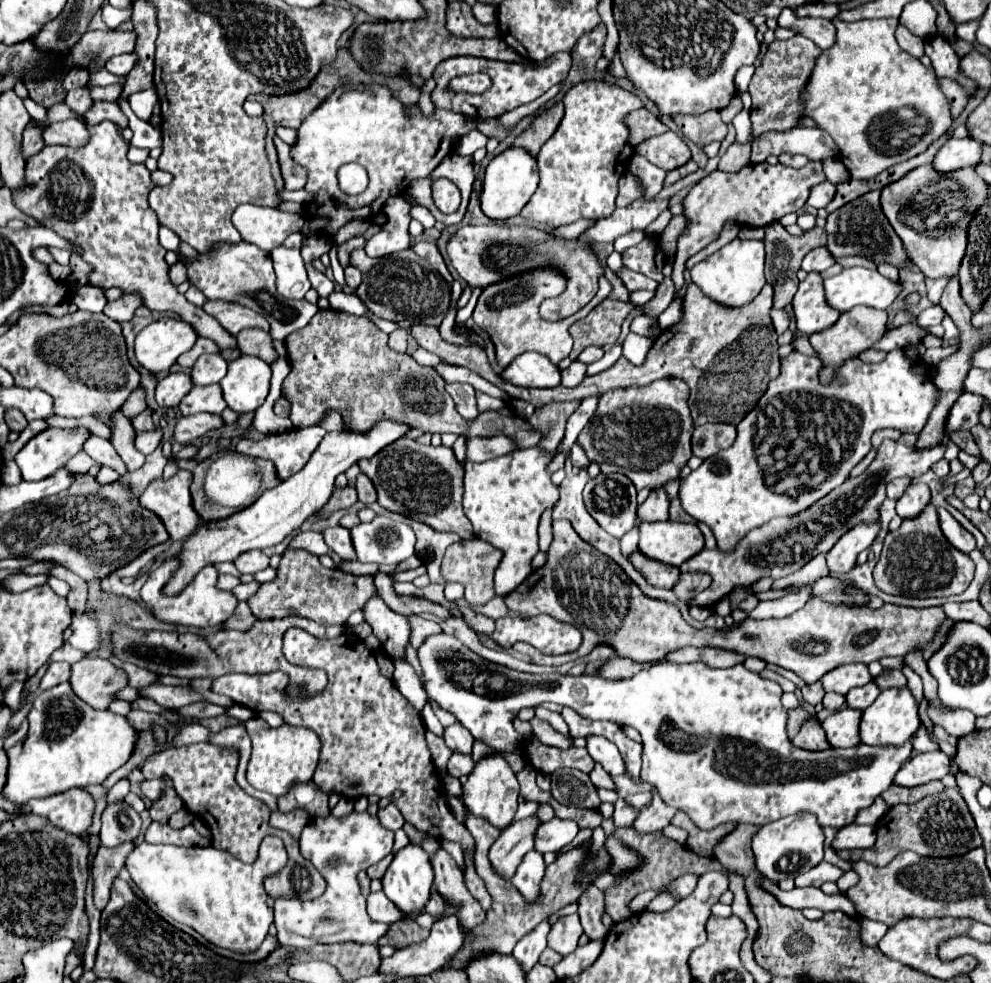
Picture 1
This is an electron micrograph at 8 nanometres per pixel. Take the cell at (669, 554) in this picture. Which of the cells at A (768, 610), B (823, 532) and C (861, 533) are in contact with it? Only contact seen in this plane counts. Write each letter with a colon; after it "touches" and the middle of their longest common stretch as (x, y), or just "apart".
A: apart
B: touches (691, 557)
C: apart

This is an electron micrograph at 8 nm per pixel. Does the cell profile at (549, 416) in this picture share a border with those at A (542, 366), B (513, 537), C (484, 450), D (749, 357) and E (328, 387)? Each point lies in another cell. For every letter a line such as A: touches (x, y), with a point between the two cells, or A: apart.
A: apart
B: touches (546, 450)
C: apart
D: touches (558, 401)
E: touches (538, 429)

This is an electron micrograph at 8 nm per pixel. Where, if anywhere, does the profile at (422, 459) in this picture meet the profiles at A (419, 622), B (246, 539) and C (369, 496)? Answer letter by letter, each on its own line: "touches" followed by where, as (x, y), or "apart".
A: apart
B: touches (379, 450)
C: touches (372, 483)

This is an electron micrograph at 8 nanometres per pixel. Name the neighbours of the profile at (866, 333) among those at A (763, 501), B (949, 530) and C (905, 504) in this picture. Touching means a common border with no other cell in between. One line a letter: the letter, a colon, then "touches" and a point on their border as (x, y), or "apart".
A: touches (834, 370)
B: apart
C: apart

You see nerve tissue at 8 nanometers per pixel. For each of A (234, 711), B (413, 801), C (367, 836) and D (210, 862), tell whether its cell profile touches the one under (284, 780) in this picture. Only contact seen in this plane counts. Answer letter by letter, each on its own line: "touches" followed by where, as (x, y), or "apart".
A: touches (249, 718)
B: touches (319, 742)
C: apart
D: apart

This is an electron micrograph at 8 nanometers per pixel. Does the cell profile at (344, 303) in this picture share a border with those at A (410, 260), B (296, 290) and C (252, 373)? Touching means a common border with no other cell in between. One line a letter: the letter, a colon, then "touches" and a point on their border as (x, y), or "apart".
A: touches (361, 301)
B: apart
C: apart

